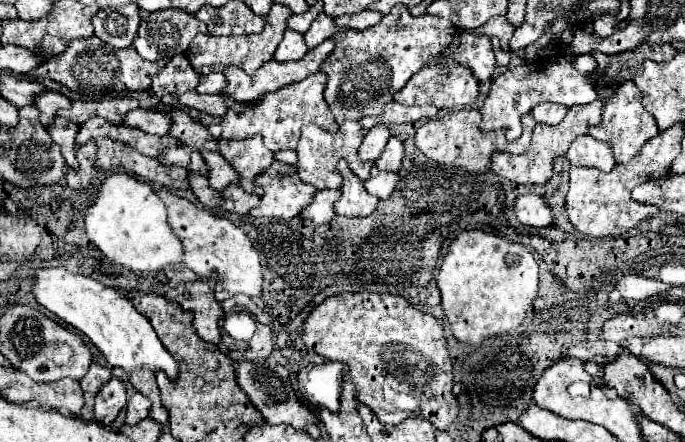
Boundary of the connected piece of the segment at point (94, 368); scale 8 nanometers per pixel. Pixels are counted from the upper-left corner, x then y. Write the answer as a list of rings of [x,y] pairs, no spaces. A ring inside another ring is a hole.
[[[97,361],[91,365],[91,369],[87,371],[87,375],[79,381],[81,383],[81,387],[83,387],[83,391],[87,391],[87,393],[91,393],[91,395],[95,395],[109,379],[111,379],[113,375],[111,375],[111,371],[107,369],[107,367],[103,367],[103,365],[99,365]]]

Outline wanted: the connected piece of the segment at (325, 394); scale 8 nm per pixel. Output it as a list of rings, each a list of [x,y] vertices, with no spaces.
[[[327,361],[321,365],[305,365],[297,375],[301,397],[311,405],[337,411],[345,371],[347,367],[337,361],[335,363]]]

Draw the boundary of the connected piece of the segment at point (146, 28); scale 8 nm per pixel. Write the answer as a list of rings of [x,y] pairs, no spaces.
[[[165,9],[141,21],[133,47],[147,61],[167,61],[173,55],[185,53],[197,33],[209,35],[207,25],[195,15],[183,13],[181,9]]]

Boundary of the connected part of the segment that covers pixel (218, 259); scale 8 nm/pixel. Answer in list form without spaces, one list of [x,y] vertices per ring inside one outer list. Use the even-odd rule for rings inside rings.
[[[161,189],[157,191],[157,195],[165,203],[169,225],[183,245],[183,263],[189,269],[193,269],[199,277],[209,277],[211,271],[219,273],[215,283],[217,301],[221,303],[239,293],[251,297],[253,293],[247,293],[247,289],[259,289],[259,283],[263,283],[263,273],[259,255],[245,231],[233,225],[227,217],[217,217],[205,209],[199,209],[189,199],[183,199],[175,193]]]

